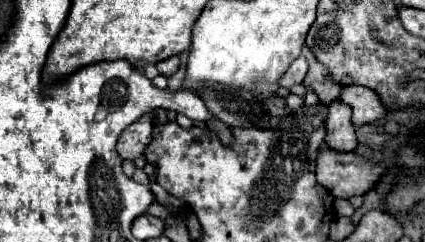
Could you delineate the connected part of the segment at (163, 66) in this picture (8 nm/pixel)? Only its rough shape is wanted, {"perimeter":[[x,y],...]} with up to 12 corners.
{"perimeter":[[180,56],[158,62],[160,74],[172,76],[180,68]]}

